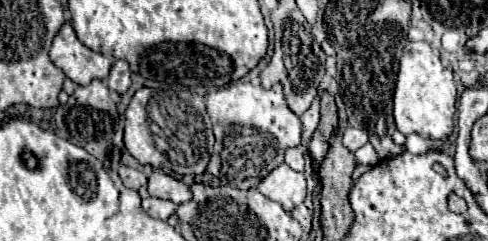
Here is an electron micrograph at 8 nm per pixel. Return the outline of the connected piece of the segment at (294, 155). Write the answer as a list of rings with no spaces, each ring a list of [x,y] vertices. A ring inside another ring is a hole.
[[[298,147],[288,149],[286,155],[284,155],[284,161],[286,161],[286,165],[290,165],[294,171],[304,171],[304,157],[302,157],[302,151],[300,151]]]

